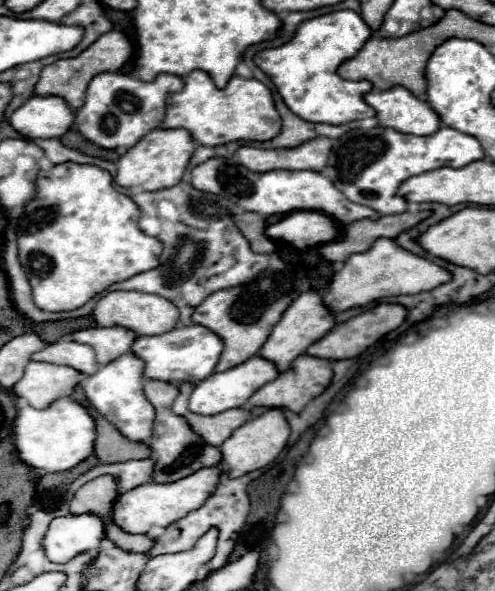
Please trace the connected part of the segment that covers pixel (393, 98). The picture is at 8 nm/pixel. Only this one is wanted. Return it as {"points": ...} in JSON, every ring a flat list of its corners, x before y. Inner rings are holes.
{"points":[[404,87,368,91,364,101,376,111,376,121,380,127,416,135,432,135,440,129,440,117,434,109,426,101,412,97,412,93]]}

